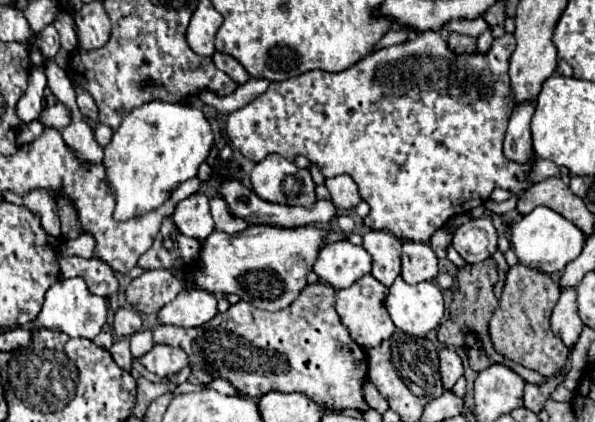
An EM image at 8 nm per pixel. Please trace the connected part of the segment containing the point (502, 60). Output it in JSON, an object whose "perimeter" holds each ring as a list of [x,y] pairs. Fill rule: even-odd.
{"perimeter":[[[421,32],[413,38],[409,38],[407,42],[395,44],[395,46],[387,46],[381,48],[369,56],[365,56],[363,60],[359,60],[357,64],[353,64],[351,68],[331,74],[331,72],[323,72],[323,70],[313,70],[307,74],[301,74],[297,78],[285,80],[285,82],[273,82],[269,84],[269,88],[257,96],[255,100],[251,100],[249,104],[245,104],[243,108],[235,110],[229,114],[229,122],[227,122],[227,134],[229,140],[233,142],[233,146],[243,152],[245,158],[253,160],[253,162],[261,162],[267,154],[281,154],[287,160],[293,160],[297,154],[307,156],[311,162],[315,162],[325,178],[331,176],[339,176],[339,174],[349,174],[355,184],[359,186],[359,194],[361,198],[371,206],[371,212],[363,218],[363,224],[369,226],[371,230],[385,230],[395,234],[399,240],[415,240],[415,242],[429,242],[431,234],[435,230],[439,230],[449,218],[459,216],[459,214],[469,214],[473,208],[483,206],[489,200],[489,194],[495,188],[505,188],[513,194],[521,194],[523,190],[527,190],[527,186],[531,186],[531,182],[527,180],[527,174],[533,170],[537,156],[533,154],[529,158],[529,162],[511,162],[509,158],[505,158],[503,154],[503,138],[507,132],[507,122],[511,118],[511,112],[515,108],[515,96],[511,94],[511,80],[509,80],[509,58],[515,50],[515,36],[513,34],[505,34],[501,38],[493,40],[493,46],[487,54],[475,52],[475,54],[455,54],[449,46],[447,46],[447,38],[443,32]]]}

